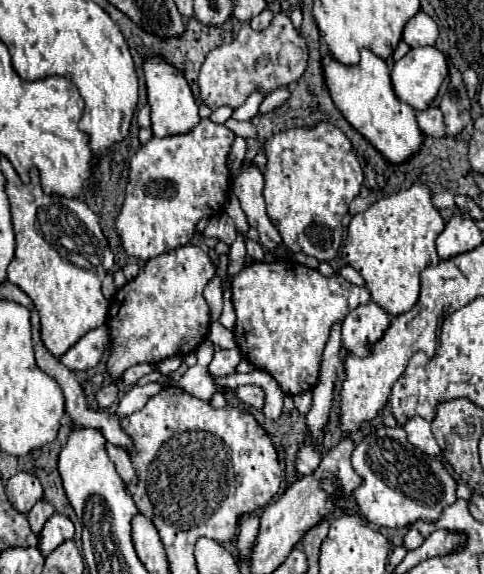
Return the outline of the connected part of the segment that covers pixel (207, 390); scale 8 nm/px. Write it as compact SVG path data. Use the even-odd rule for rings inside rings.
M201 344L197 350L197 364L191 366L183 378L179 380L179 386L183 390L187 390L189 394L201 398L201 400L211 400L219 390L225 392L225 388L219 388L215 382L211 382L211 376L207 372L207 364L211 360L213 350L209 348L209 344Z

